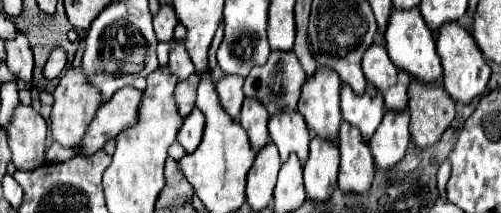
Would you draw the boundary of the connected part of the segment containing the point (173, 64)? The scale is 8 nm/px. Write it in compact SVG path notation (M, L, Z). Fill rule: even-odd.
M174 39L170 55L168 55L168 67L176 75L178 81L184 81L194 73L194 63L186 51L184 39Z

